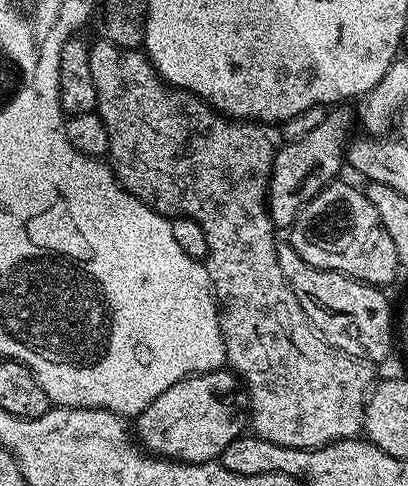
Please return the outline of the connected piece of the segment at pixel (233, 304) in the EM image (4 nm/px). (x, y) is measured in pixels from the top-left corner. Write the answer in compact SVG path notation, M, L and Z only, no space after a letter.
M104 38L92 41L90 47L89 72L93 72L93 85L97 88L97 113L109 132L109 148L106 157L119 183L130 194L140 198L145 205L159 214L197 220L197 224L201 224L201 232L205 232L205 240L209 240L209 252L205 265L211 277L211 289L215 292L215 301L219 303L219 327L223 333L223 343L227 353L226 365L239 375L246 389L249 399L249 426L255 437L285 448L301 448L302 450L316 450L346 438L360 437L364 433L363 409L366 408L368 397L373 389L372 367L362 358L351 358L324 340L318 328L309 320L309 316L305 316L301 304L297 304L297 296L293 296L281 272L281 264L277 260L277 237L275 238L277 228L271 223L271 217L267 211L267 186L271 182L271 169L275 163L276 143L271 143L270 136L263 131L266 129L258 121L229 118L218 110L214 110L198 94L190 94L188 90L179 90L176 86L164 82L163 77L155 71L155 65L146 53L121 48Z

